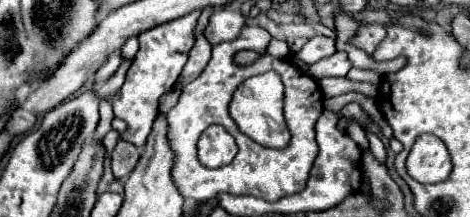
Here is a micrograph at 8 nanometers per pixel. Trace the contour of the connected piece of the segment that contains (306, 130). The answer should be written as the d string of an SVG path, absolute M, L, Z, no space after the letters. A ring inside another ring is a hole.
M244 27L238 39L212 47L212 59L208 67L204 69L204 73L182 89L178 105L166 115L168 141L174 153L172 179L184 199L206 201L226 191L226 193L236 193L236 195L254 195L264 201L278 201L306 187L310 179L310 169L318 155L318 145L314 141L314 123L318 115L322 113L324 99L322 99L318 83L310 79L310 75L294 67L294 63L288 59L272 57L266 51L266 47L268 47L268 31L264 31L262 27ZM242 49L256 51L260 57L254 63L238 65L234 63L234 55L240 53ZM266 71L276 71L284 83L284 119L286 119L292 139L282 149L262 147L256 141L250 141L248 137L244 137L228 111L234 91L246 81L246 77L254 77ZM210 125L222 125L238 143L240 153L226 167L208 169L198 161L198 139L202 131L206 131Z

